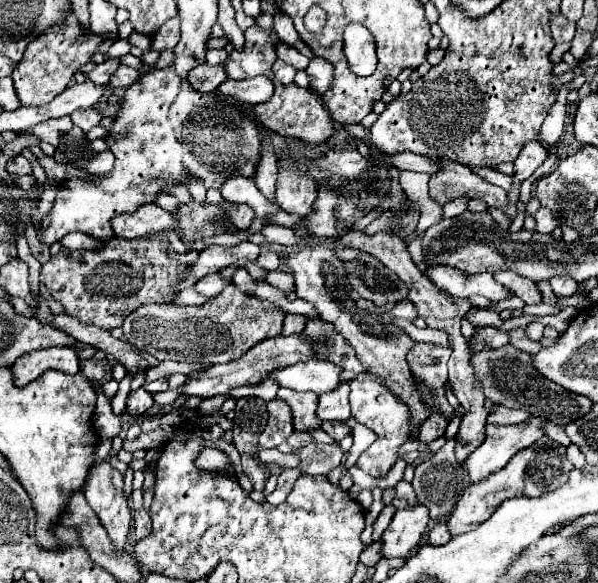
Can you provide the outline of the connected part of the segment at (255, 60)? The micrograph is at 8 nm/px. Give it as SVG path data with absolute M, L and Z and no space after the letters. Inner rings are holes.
M252 25L246 31L246 45L242 51L232 51L224 63L230 79L250 79L264 75L272 79L272 65L276 61L276 49L272 33L266 33L258 25Z

